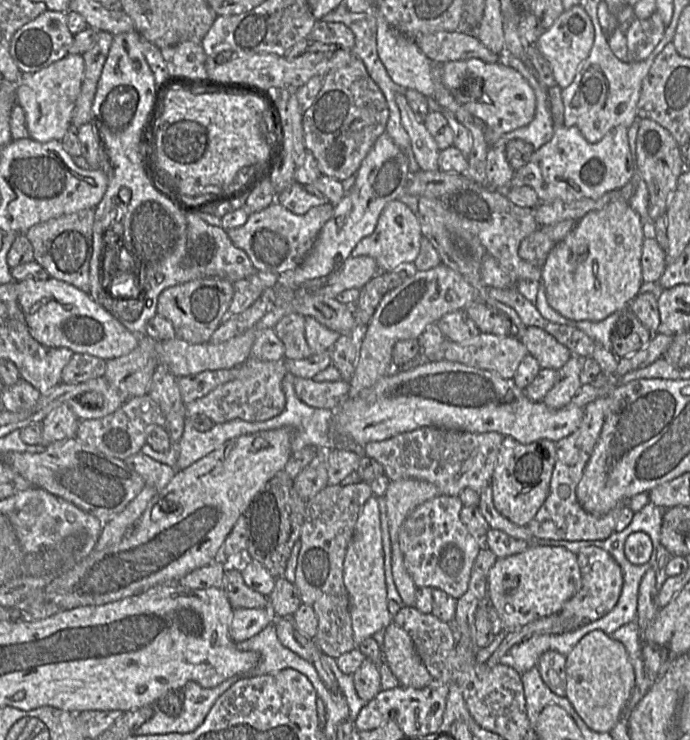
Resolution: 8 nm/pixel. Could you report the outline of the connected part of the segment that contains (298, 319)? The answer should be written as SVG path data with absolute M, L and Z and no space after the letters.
M290 313L275 325L274 331L285 346L284 359L301 360L312 355L305 337L305 316Z

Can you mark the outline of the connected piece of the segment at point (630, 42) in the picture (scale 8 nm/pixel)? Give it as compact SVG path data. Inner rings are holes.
M657 12L646 19L634 18L626 30L629 62L647 58L664 36L665 29Z

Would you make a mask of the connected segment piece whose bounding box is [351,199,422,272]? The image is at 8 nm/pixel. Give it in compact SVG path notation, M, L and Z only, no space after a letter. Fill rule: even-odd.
M398 199L390 201L382 210L377 225L373 233L357 243L353 249L351 256L370 256L377 262L379 271L390 272L400 267L412 267L412 263L417 258L420 250L420 241L422 233L417 216L411 209Z

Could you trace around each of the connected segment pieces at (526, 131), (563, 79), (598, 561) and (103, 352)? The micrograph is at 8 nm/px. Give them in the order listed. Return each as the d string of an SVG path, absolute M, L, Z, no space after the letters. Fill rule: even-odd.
M507 50L500 55L500 63L506 64L518 71L533 89L536 98L536 111L532 121L521 128L504 134L500 141L507 143L513 139L521 139L530 143L535 150L549 142L554 133L554 123L549 112L547 88L542 86L535 74L519 59Z
M575 5L564 11L545 30L534 44L548 61L557 86L561 89L568 87L584 60L589 56L594 41L594 27L592 21L581 5Z
M599 547L583 548L576 555L581 574L581 588L557 614L578 617L582 624L586 625L605 616L617 604L623 586L623 574L613 557Z
M55 278L25 279L17 282L18 303L31 336L48 347L64 347L74 353L86 353L109 359L127 355L134 350L140 336L129 331L88 293Z

